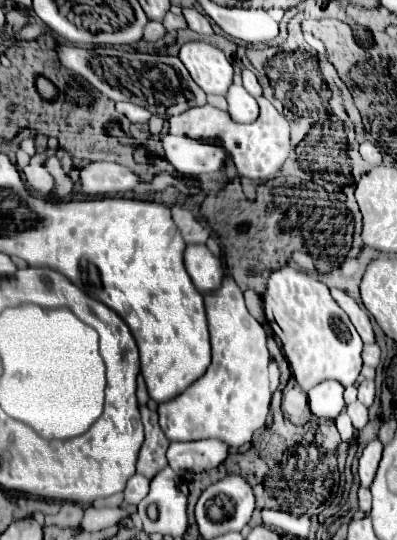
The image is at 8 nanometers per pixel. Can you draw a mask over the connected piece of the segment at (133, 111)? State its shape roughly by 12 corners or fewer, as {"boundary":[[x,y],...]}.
{"boundary":[[118,102],[118,110],[130,122],[148,122],[148,110],[136,104]]}

